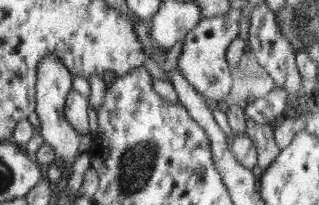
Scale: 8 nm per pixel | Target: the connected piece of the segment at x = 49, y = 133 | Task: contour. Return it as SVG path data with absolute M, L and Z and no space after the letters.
M47 55L45 59L41 60L38 68L38 99L36 100L36 113L40 120L38 133L45 143L49 143L53 147L57 160L60 159L63 162L63 168L64 166L69 168L75 158L88 152L88 148L93 142L93 133L91 135L88 135L88 132L78 134L65 118L64 106L67 95L72 89L71 81L72 74L57 55Z

